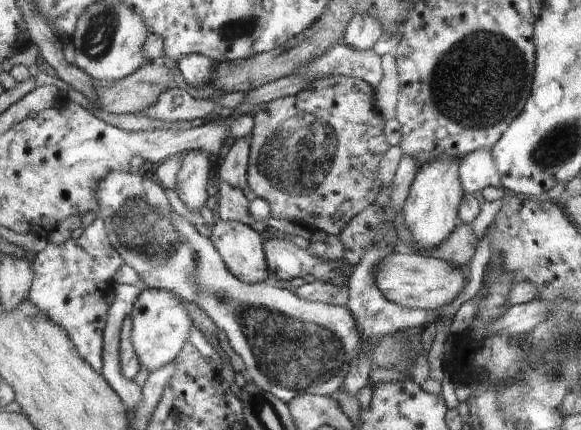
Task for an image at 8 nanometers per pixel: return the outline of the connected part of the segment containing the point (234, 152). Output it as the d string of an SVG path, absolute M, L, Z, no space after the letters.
M251 136L235 140L222 160L220 180L243 191L248 186L247 167L250 162Z

